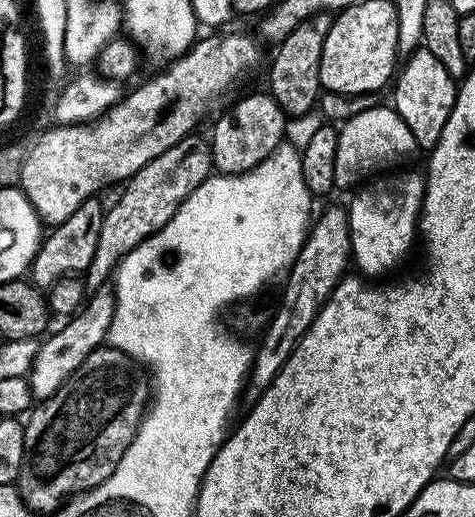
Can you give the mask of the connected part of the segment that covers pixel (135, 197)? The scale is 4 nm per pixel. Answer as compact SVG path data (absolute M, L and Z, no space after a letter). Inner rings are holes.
M191 134L176 146L164 150L148 166L127 180L122 189L122 197L114 205L105 209L100 226L100 238L96 238L96 254L92 257L92 266L84 274L87 289L95 290L104 286L113 277L115 268L140 242L160 231L176 214L176 210L211 175L214 168L214 155L209 139L201 140L198 134Z

